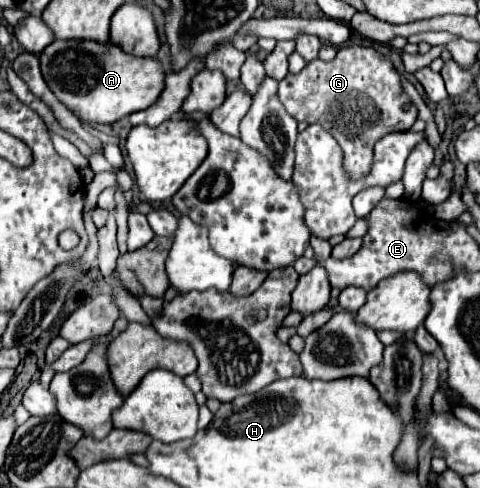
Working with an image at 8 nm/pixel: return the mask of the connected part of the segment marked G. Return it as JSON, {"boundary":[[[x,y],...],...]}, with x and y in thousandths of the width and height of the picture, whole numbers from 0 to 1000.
{"boundary":[[[713,94],[692,127],[650,123],[621,152],[579,168],[579,201],[621,250],[667,254],[688,266],[717,311],[717,344],[733,365],[754,365],[775,340],[775,299],[813,270],[854,266],[871,246],[871,221],[838,176],[821,127],[775,94]]]}

